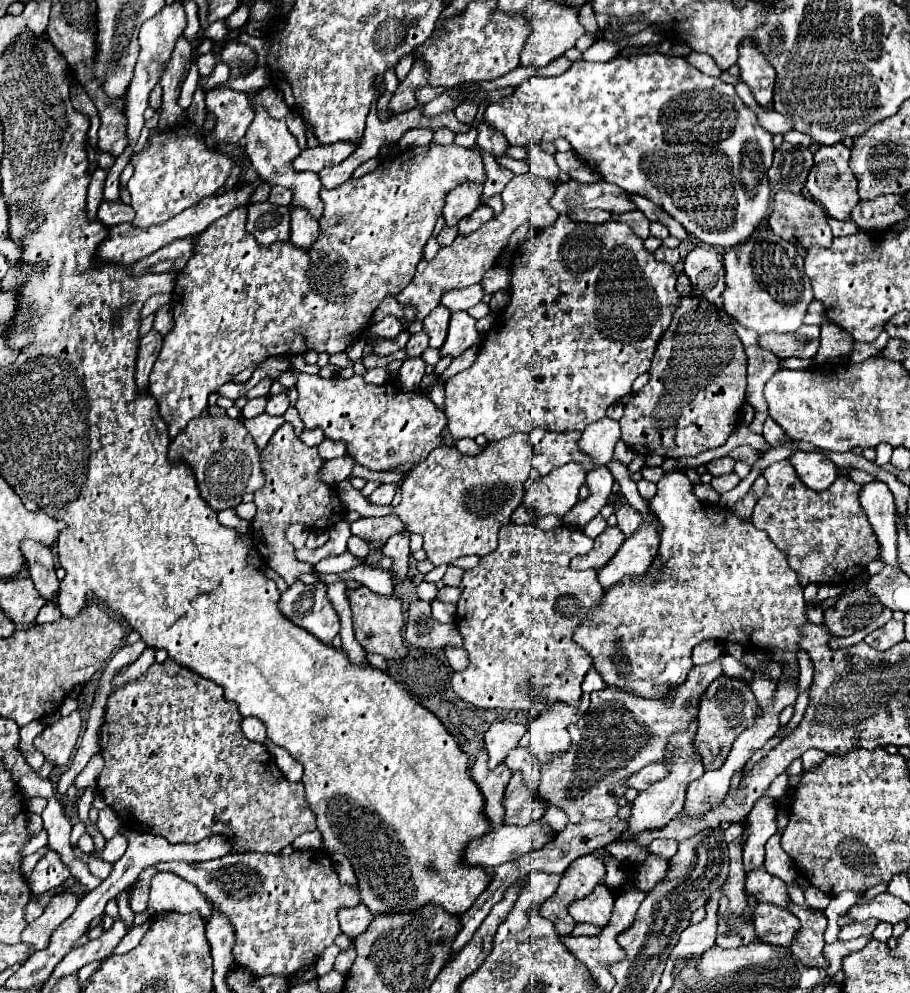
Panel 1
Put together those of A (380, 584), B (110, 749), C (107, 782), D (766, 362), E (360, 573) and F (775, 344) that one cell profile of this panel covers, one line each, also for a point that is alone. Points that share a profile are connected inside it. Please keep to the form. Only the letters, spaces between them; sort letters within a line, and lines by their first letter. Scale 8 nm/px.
A E
B C
D
F

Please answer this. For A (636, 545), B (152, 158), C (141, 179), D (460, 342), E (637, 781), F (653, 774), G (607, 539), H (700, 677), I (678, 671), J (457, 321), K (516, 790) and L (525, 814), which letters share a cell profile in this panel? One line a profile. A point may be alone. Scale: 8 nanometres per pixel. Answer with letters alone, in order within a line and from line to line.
A
B C
D J
E F
G
H
I
K L

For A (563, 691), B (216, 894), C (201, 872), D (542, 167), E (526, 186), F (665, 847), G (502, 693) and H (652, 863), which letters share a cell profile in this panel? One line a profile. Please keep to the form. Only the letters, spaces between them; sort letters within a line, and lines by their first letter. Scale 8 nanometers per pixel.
A G
B C
D
E
F
H

